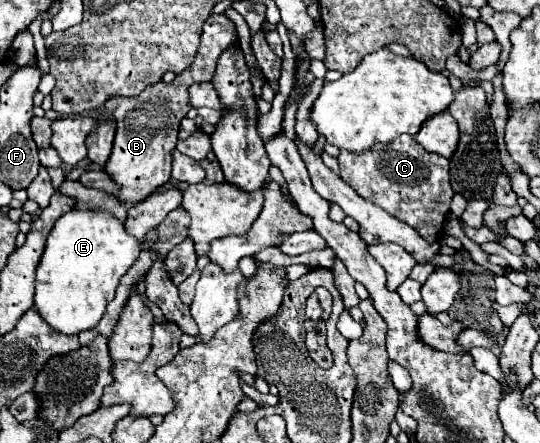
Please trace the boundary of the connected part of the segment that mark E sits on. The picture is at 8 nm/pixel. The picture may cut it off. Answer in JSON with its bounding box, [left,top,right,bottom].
[34,210,140,334]

